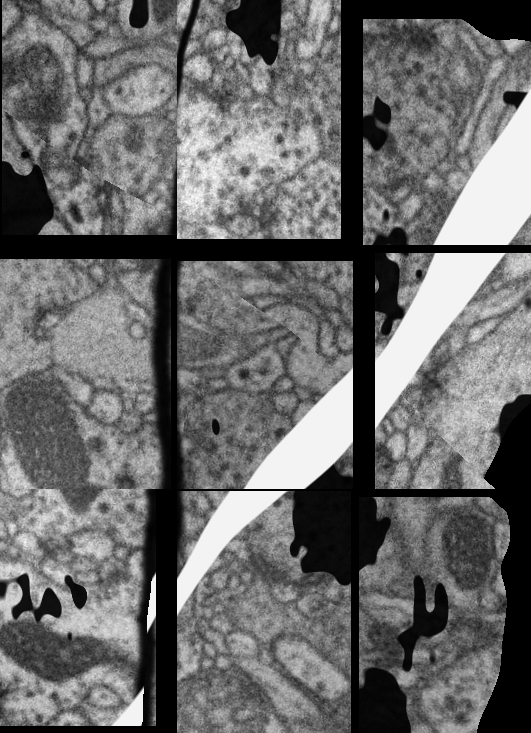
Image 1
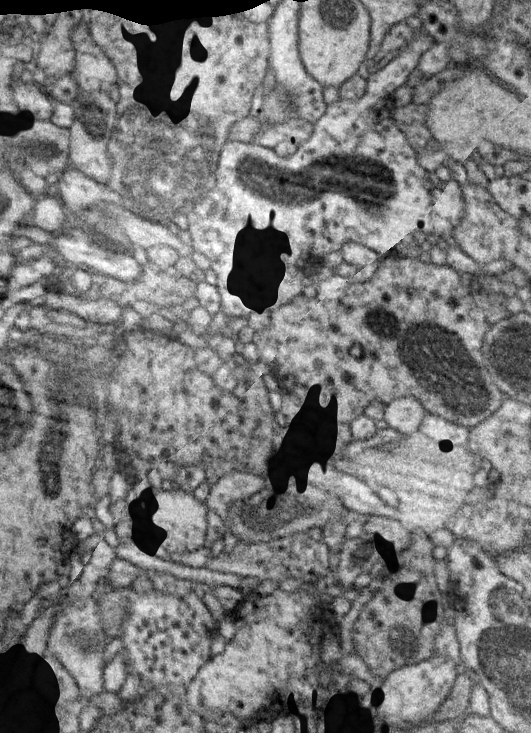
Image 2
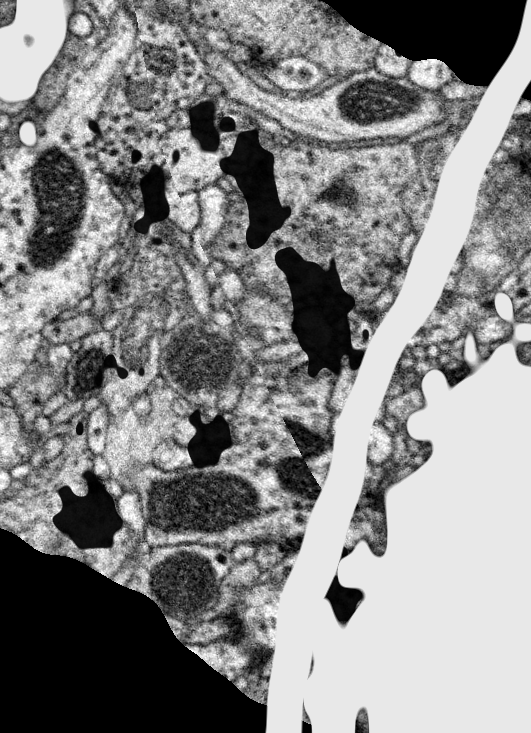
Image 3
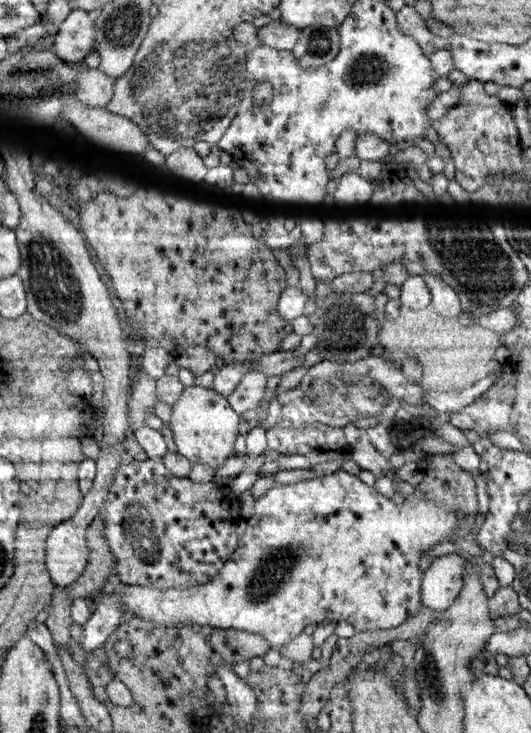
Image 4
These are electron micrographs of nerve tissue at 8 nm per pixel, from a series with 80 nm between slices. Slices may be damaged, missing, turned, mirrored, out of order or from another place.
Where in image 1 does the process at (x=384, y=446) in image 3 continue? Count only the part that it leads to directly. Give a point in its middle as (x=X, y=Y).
(x=96, y=544)

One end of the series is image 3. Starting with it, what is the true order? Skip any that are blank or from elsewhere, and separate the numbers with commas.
3, 4, 1, 2

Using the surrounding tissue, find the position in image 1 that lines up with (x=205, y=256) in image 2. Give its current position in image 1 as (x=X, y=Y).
(x=197, y=627)

